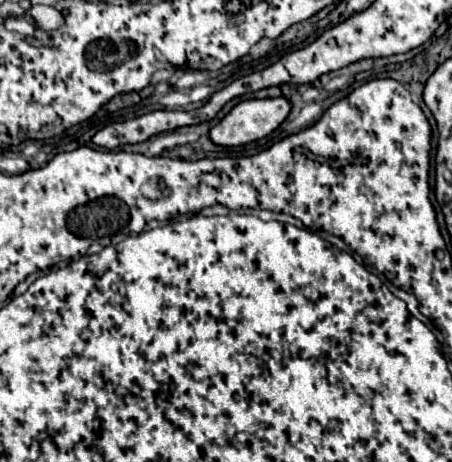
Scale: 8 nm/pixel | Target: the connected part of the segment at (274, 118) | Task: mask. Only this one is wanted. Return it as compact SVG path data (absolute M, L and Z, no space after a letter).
M277 97L277 99L249 99L249 101L241 101L237 103L211 131L209 131L209 139L215 143L215 145L221 145L221 147L237 147L237 145L247 145L251 141L257 141L257 139L263 139L267 137L269 133L273 133L281 123L283 119L287 117L291 105L287 99L283 97Z

